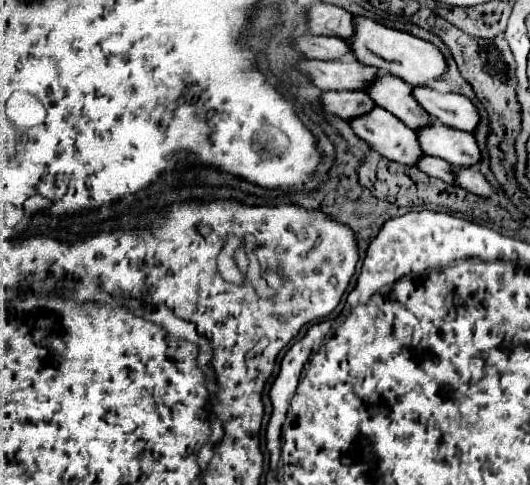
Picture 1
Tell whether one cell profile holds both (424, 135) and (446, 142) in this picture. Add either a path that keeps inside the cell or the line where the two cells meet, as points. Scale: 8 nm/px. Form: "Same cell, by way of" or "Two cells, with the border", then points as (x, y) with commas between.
Same cell, by way of (435, 139)

